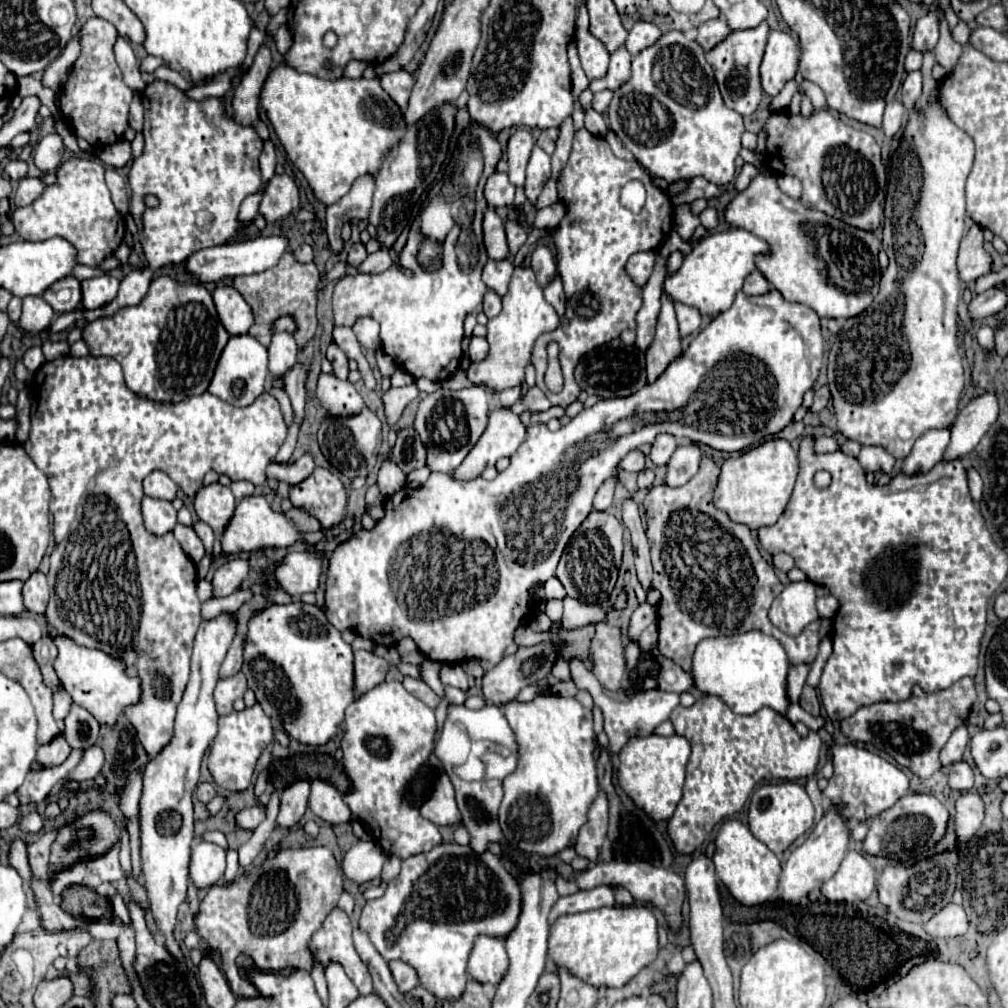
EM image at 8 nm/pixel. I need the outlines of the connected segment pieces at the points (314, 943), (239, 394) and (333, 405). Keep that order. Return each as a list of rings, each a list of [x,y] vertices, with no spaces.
[[[341,908],[331,910],[323,926],[311,936],[309,952],[323,968],[327,968],[331,962],[339,962],[345,974],[357,986],[359,994],[373,992],[369,970],[359,958],[351,940],[351,920]]]
[[[251,334],[231,336],[213,374],[213,380],[209,384],[209,392],[223,402],[229,402],[233,406],[249,406],[259,394],[265,392],[265,380],[269,376],[267,368],[267,348],[253,338]]]
[[[327,374],[319,376],[317,396],[331,416],[351,416],[365,406],[351,382]]]

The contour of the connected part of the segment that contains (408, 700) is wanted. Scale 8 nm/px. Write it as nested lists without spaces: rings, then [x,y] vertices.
[[[395,680],[381,682],[373,690],[367,690],[345,710],[341,750],[351,790],[343,800],[353,816],[371,830],[371,838],[383,852],[395,854],[401,860],[423,854],[443,842],[439,826],[423,818],[419,810],[405,800],[407,782],[433,752],[435,728],[433,710]]]

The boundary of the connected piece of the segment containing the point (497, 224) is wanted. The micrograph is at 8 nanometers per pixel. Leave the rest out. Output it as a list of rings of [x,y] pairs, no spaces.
[[[487,208],[483,214],[483,244],[487,250],[487,256],[493,260],[507,258],[507,240],[503,232],[503,220],[497,216],[493,208]]]

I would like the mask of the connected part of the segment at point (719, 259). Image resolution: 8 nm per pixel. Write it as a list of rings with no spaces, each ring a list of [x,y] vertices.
[[[733,228],[727,232],[711,232],[709,236],[703,236],[689,254],[685,254],[681,268],[665,278],[663,294],[673,302],[697,308],[701,314],[721,314],[733,304],[745,276],[755,270],[753,258],[763,252],[767,252],[767,244],[747,230]]]

